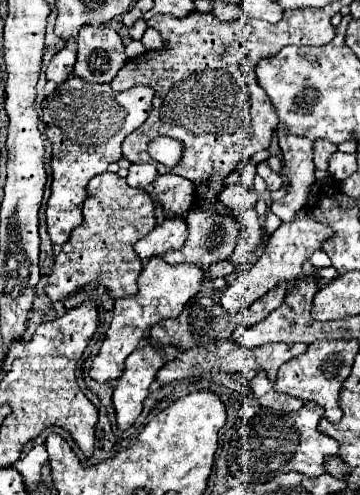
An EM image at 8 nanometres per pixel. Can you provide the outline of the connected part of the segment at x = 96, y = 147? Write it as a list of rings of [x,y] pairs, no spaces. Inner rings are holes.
[[[71,75],[55,89],[53,95],[43,99],[41,119],[45,125],[45,137],[53,149],[53,183],[45,215],[49,235],[55,245],[63,245],[69,239],[69,233],[83,221],[83,201],[87,197],[85,187],[89,179],[105,173],[109,163],[121,159],[121,143],[131,131],[143,125],[149,115],[153,95],[155,89],[149,85],[113,91],[109,83],[89,83]]]

